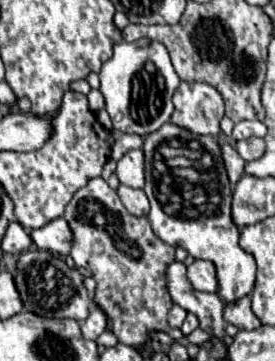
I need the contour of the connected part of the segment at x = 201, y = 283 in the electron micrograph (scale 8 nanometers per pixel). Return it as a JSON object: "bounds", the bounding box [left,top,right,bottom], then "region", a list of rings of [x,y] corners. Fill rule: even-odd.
{"bounds":[188,260,218,292],"region":[[[194,260],[188,266],[188,280],[194,286],[194,290],[200,290],[200,292],[216,292],[218,288],[214,264],[208,260]]]}

